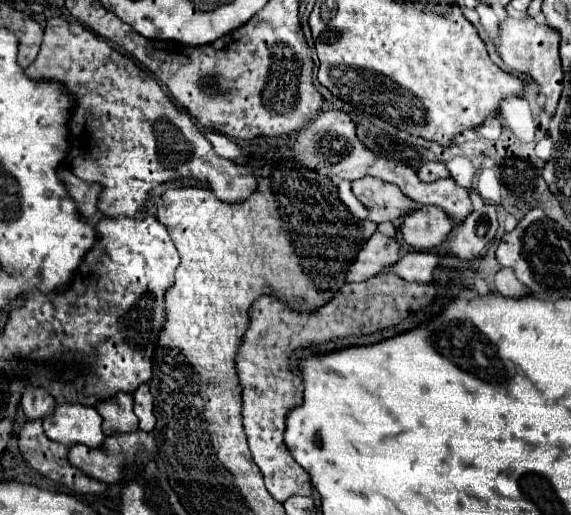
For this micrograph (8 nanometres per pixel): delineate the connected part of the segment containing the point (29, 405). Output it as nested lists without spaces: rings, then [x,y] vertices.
[[[29,388],[23,394],[21,404],[23,404],[23,412],[25,412],[27,420],[43,420],[55,408],[53,396],[47,396],[47,392],[41,388]]]

